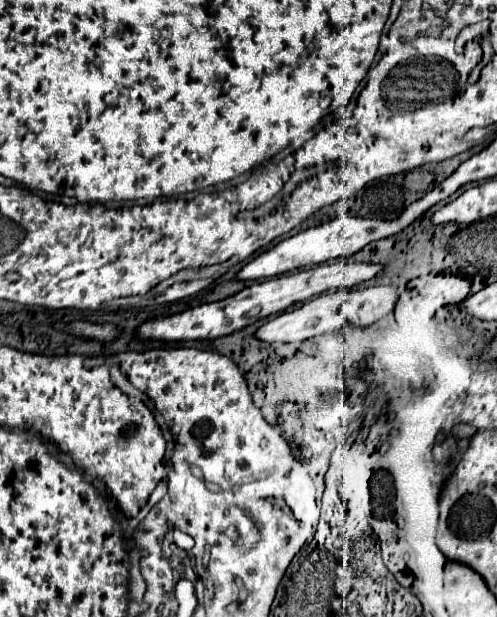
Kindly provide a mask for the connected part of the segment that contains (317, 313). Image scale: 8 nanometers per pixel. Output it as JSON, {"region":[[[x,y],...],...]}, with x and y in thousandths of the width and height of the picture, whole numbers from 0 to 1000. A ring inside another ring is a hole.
{"region":[[[662,473],[662,476],[638,480],[626,489],[614,489],[606,499],[553,512],[541,522],[533,522],[529,528],[521,528],[513,538],[513,548],[533,551],[533,554],[606,554],[606,551],[618,551],[638,541],[678,538],[698,522],[698,506],[690,496],[694,486],[698,486],[694,473]]]}

